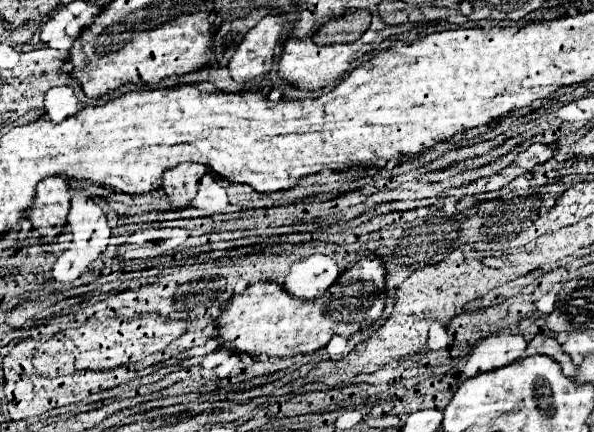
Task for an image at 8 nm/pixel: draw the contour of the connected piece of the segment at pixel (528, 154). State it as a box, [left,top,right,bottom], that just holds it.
[515,143,557,169]

